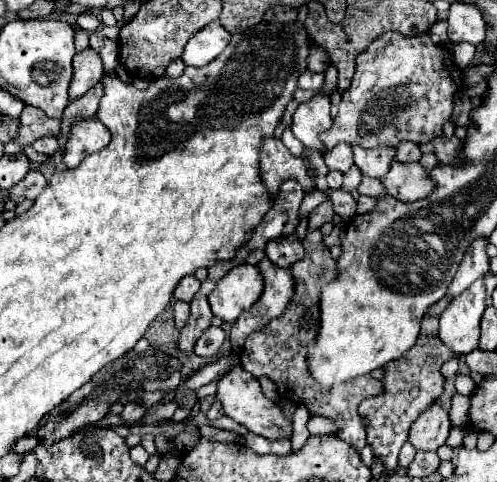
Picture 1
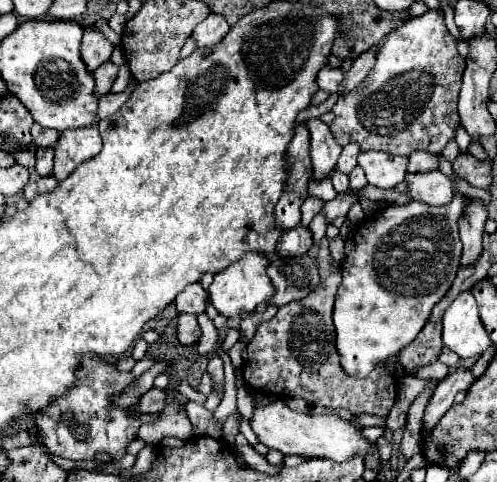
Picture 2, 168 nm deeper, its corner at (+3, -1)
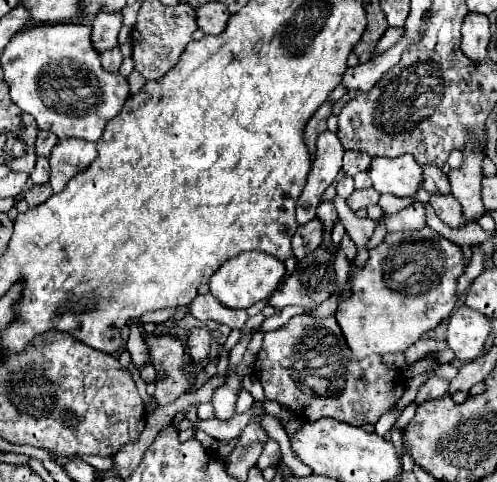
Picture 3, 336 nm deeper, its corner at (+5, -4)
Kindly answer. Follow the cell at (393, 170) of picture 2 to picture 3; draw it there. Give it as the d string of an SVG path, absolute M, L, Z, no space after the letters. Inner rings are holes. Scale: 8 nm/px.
M412 155L400 157L374 157L368 167L372 187L380 193L390 193L396 197L410 197L420 189L422 167Z

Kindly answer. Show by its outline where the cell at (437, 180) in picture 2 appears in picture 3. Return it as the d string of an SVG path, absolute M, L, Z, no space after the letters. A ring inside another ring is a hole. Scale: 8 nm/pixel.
M442 193L430 195L430 205L434 207L436 215L438 215L448 227L456 227L456 229L460 229L462 225L466 225L464 219L462 219L460 203L458 203L452 195L442 195Z

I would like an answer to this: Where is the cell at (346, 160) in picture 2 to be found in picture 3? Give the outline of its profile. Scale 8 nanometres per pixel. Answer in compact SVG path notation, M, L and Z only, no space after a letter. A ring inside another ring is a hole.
M346 151L346 153L344 153L344 165L342 165L344 175L354 177L358 171L366 171L368 165L370 165L370 159L372 159L372 157L368 157L368 153Z

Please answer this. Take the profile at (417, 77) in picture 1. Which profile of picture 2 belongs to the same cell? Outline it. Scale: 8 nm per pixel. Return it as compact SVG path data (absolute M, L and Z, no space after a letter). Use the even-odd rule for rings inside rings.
M442 6L438 10L426 10L418 18L410 18L398 30L390 32L378 46L376 68L370 70L370 74L356 90L342 94L332 110L336 114L334 120L342 120L340 126L332 126L338 140L344 146L348 142L358 142L362 152L380 150L386 154L410 156L416 150L426 150L430 154L440 154L460 128L458 92L462 84L464 58L458 54L456 44L458 38L454 38L444 26Z

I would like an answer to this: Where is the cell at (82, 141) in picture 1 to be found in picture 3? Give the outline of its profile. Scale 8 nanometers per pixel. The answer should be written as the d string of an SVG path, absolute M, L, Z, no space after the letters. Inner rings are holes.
M60 139L50 155L50 185L54 193L62 191L66 183L76 175L76 171L86 169L96 159L94 141Z

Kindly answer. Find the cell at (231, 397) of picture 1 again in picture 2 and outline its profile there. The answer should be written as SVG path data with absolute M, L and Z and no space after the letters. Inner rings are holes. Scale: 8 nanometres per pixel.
M276 400L264 408L254 410L254 416L250 420L258 440L266 444L268 448L280 450L284 456L294 454L302 458L328 458L336 464L348 462L350 458L366 458L366 454L374 448L374 442L368 442L362 436L362 428L350 424L336 412L324 412L324 414L304 414L294 412L286 406L284 400Z

